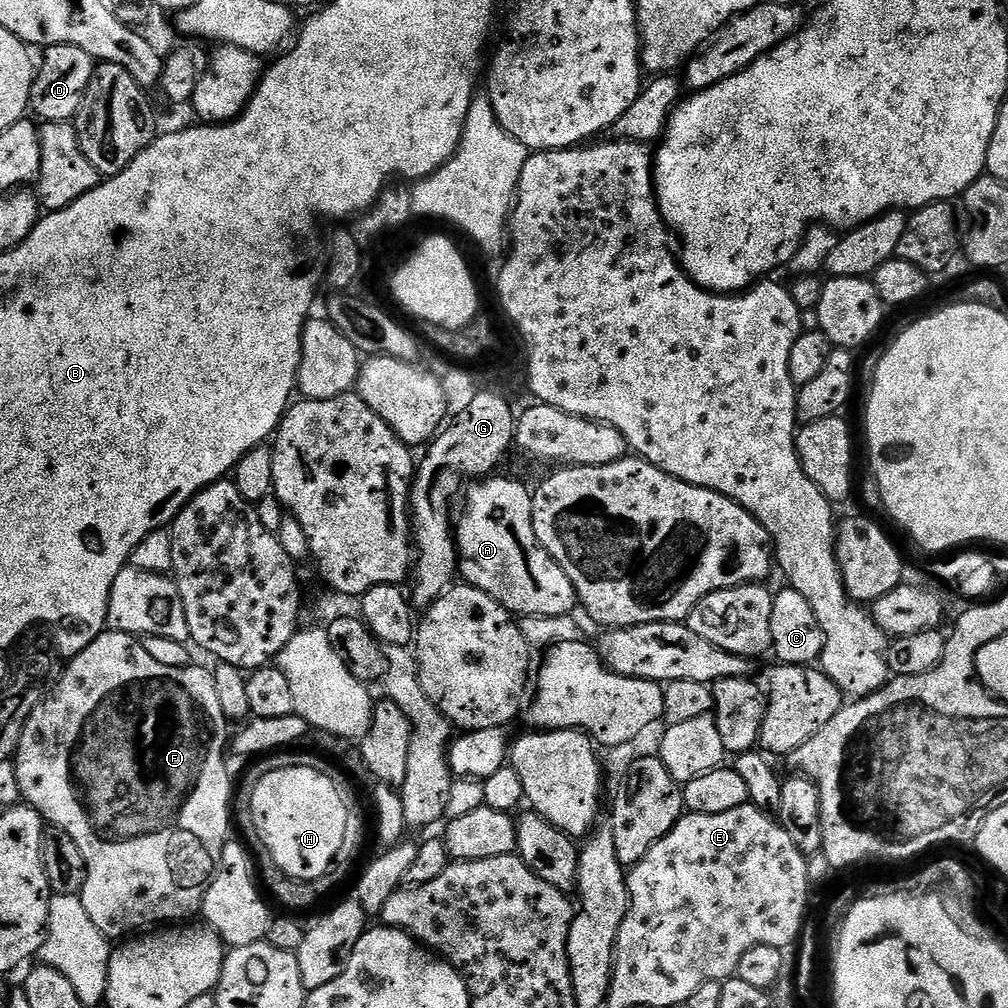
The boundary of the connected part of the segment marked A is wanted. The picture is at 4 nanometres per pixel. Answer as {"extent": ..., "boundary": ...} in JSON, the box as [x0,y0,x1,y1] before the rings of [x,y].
{"extent":[454,475,578,618],"boundary":[[[500,475],[469,483],[463,493],[464,509],[459,509],[454,524],[458,572],[463,583],[490,594],[506,611],[520,618],[572,616],[578,608],[576,591],[562,566],[550,558],[534,534],[530,488]]]}

